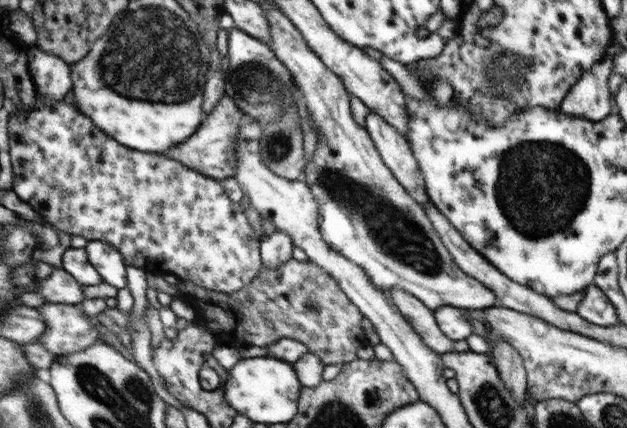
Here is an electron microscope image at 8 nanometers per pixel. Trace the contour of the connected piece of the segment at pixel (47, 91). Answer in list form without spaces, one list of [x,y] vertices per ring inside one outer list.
[[[36,45],[27,48],[27,55],[30,55],[29,74],[38,79],[37,93],[52,100],[69,99],[73,89],[72,65]]]

